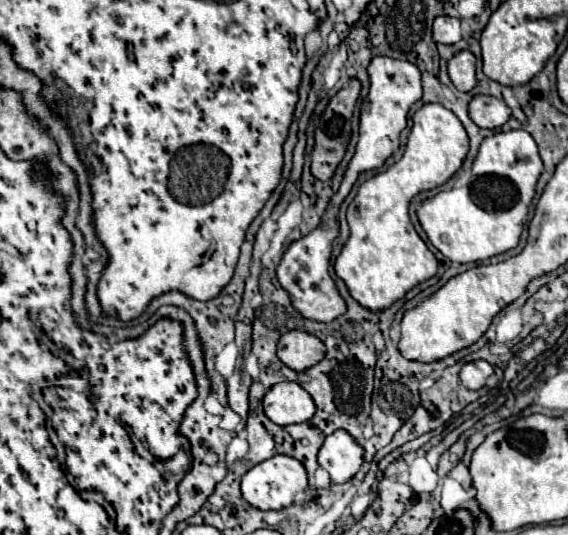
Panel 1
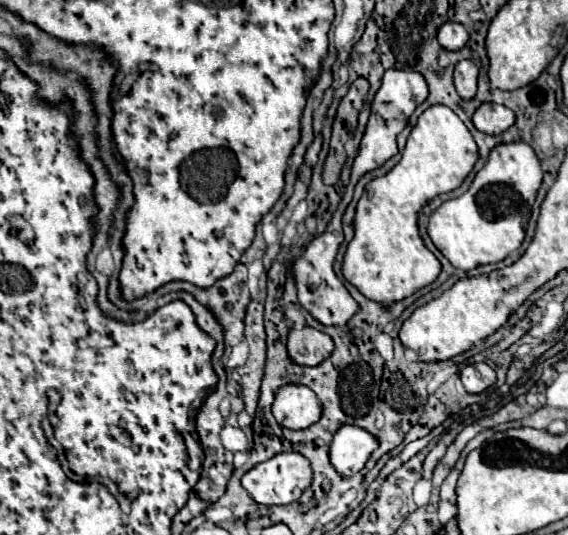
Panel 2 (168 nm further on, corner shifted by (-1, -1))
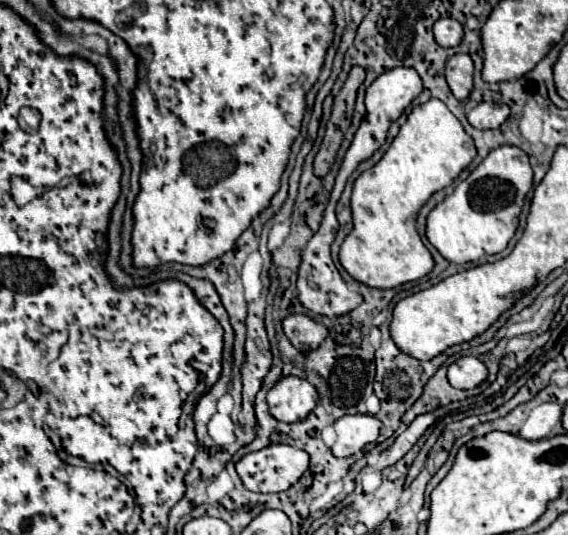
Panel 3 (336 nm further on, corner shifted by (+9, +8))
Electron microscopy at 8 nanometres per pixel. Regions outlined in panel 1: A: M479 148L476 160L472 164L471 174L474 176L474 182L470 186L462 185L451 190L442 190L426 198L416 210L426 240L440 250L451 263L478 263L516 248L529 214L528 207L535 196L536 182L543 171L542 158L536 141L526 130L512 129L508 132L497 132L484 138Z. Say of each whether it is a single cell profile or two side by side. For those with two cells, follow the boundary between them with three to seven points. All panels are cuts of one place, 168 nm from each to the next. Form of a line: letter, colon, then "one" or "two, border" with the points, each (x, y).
A: one

